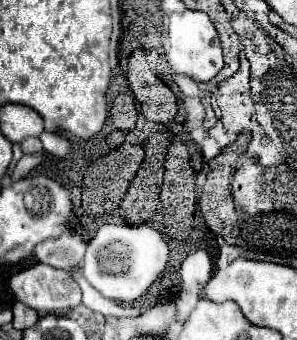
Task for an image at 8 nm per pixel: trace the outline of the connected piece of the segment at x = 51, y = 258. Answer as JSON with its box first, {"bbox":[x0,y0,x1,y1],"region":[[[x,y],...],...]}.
{"bbox":[34,232,86,270],"region":[[[64,232],[56,240],[46,240],[38,244],[34,250],[34,256],[38,262],[44,262],[48,266],[72,270],[82,262],[84,250],[86,250],[86,242],[82,240],[80,234]]]}

